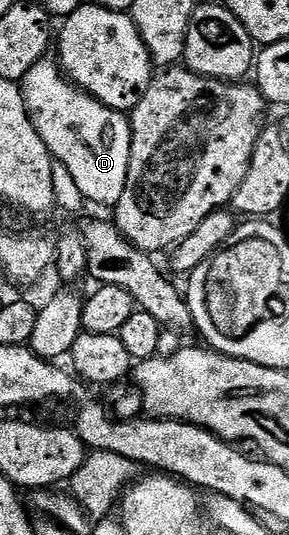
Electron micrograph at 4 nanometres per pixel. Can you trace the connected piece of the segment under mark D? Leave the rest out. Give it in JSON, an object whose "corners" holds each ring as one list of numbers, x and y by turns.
{"corners":[[42,60,27,72,23,80,26,107,29,119,35,124,43,144,47,144,50,154,71,172,76,187,82,193,84,201,98,202,101,206,116,207,119,196,123,196,123,188,127,184,127,168,131,160,131,132,133,127,130,119,120,110,107,108,99,100,95,100,79,86,73,85,63,73,56,61]]}

